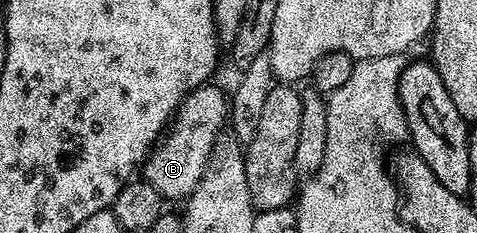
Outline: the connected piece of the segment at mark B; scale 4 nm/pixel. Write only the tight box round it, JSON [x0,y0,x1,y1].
[143,82,227,201]

